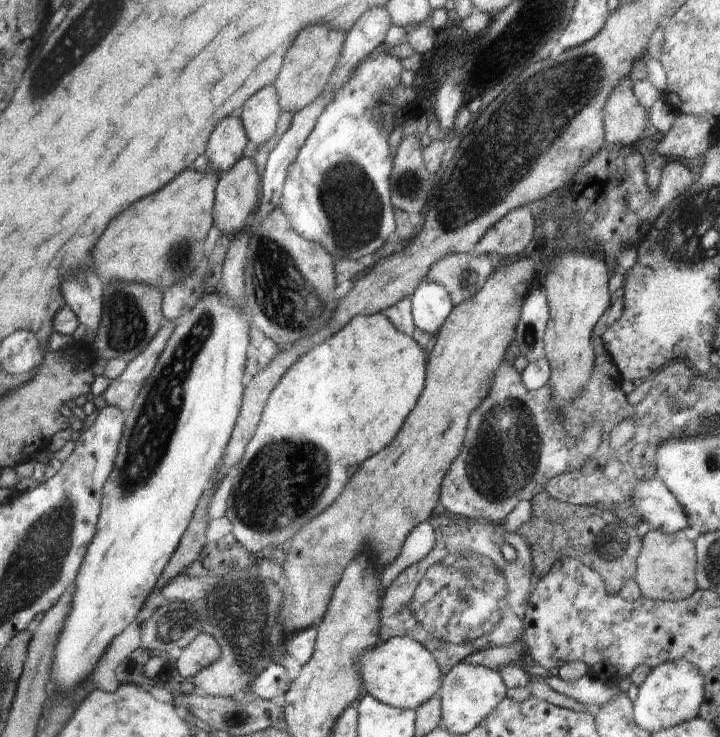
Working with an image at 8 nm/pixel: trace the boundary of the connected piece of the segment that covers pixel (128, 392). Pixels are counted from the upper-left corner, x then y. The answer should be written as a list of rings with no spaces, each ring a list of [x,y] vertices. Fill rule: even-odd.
[[[164,320],[163,326],[154,335],[150,344],[135,359],[127,362],[124,372],[103,392],[107,404],[119,407],[125,418],[132,410],[136,397],[144,386],[143,382],[154,370],[174,327],[175,323]]]

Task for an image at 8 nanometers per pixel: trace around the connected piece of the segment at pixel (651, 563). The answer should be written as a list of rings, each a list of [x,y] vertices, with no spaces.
[[[650,530],[644,536],[643,550],[638,558],[639,572],[636,584],[643,597],[661,601],[681,601],[696,590],[694,566],[696,566],[695,542],[686,538],[686,533],[666,534],[661,530]]]

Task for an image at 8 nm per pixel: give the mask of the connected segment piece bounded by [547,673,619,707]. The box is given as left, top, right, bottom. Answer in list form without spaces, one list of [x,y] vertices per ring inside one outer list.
[[[588,673],[572,682],[562,680],[559,676],[549,676],[547,684],[552,690],[574,698],[579,703],[599,707],[608,704],[619,694],[615,687],[608,688],[604,680],[594,679]]]

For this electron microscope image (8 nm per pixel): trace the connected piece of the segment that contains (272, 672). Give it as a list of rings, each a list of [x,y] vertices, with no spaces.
[[[272,662],[249,683],[246,697],[258,696],[270,701],[286,694],[288,689],[288,671],[280,663]]]

